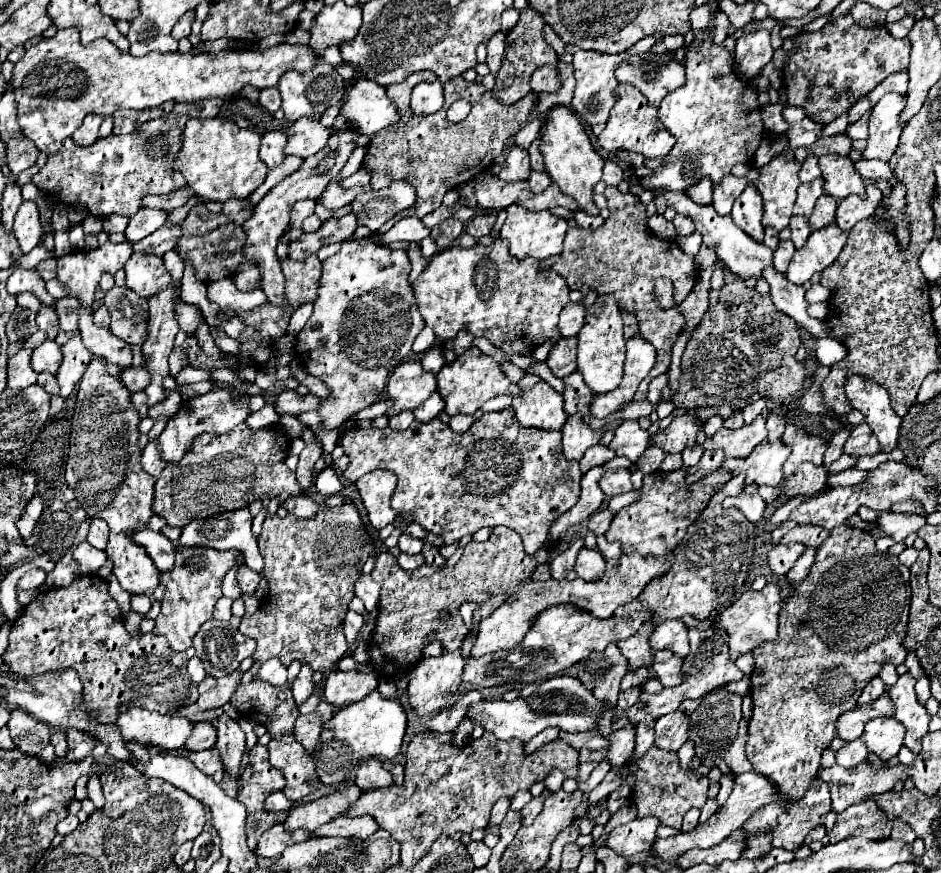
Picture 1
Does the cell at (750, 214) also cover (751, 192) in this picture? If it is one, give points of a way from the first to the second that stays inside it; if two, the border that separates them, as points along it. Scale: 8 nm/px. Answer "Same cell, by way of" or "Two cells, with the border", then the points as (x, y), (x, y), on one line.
Same cell, by way of (750, 203)

